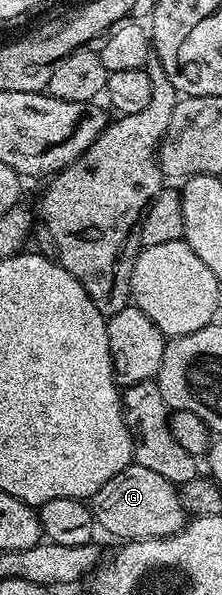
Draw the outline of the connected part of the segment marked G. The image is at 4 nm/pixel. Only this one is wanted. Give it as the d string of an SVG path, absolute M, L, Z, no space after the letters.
M135 462L115 474L107 486L91 497L91 507L96 527L118 536L121 542L149 540L152 536L173 536L187 523L178 485L167 482L163 474L155 474L155 470L147 470L147 466L139 466Z

